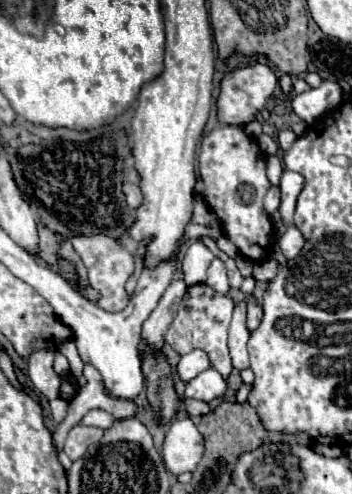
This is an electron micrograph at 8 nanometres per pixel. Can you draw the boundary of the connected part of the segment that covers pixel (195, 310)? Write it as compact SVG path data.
M194 285L188 287L180 309L176 313L176 319L172 321L168 333L166 333L166 343L180 355L186 355L194 349L202 349L210 357L210 367L216 369L224 379L230 377L232 373L232 363L228 355L228 325L232 321L232 311L234 311L234 301L228 295L216 293L210 285Z

